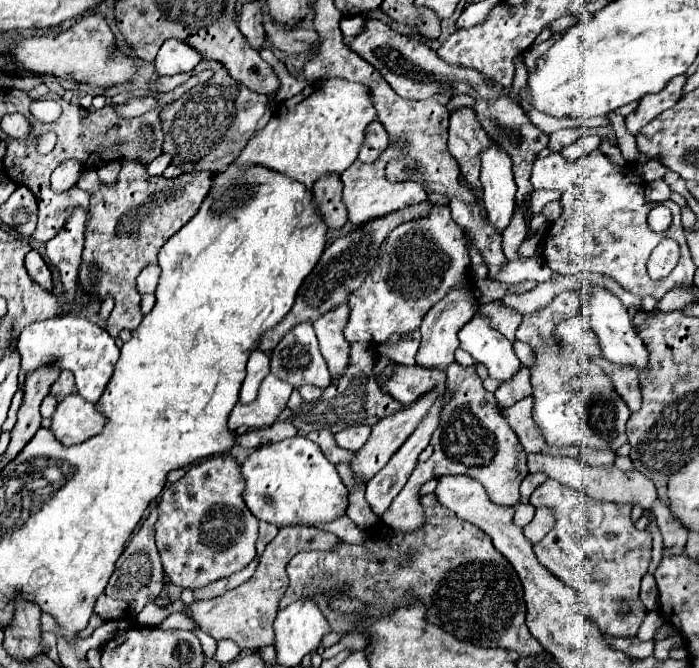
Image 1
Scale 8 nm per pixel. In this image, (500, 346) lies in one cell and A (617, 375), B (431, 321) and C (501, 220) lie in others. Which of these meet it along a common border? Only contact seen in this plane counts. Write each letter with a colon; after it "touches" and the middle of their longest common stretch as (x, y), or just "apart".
A: apart
B: touches (461, 328)
C: apart

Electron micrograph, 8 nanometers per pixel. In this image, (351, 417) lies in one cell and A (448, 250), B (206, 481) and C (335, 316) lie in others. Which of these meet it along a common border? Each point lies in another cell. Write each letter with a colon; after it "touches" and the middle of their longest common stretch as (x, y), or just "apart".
A: touches (364, 342)
B: apart
C: touches (346, 365)

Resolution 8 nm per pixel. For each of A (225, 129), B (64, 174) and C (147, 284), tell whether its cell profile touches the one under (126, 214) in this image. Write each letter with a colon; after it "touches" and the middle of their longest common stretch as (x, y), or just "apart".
A: touches (202, 170)
B: touches (79, 178)
C: touches (139, 274)

